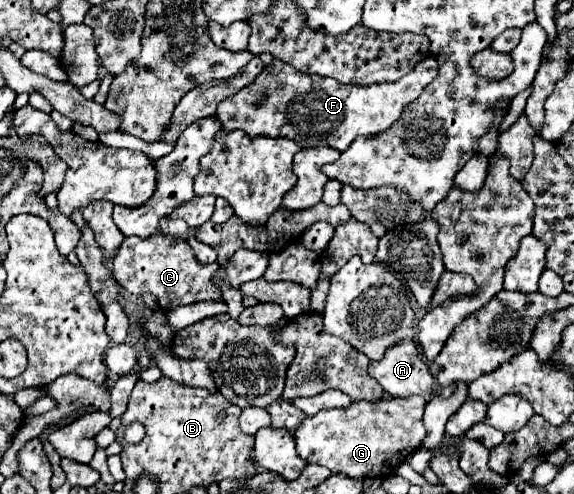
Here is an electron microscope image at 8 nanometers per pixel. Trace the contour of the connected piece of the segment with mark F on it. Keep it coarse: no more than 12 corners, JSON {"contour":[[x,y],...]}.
{"contour":[[273,59],[221,101],[225,131],[345,151],[437,73],[343,85]]}

